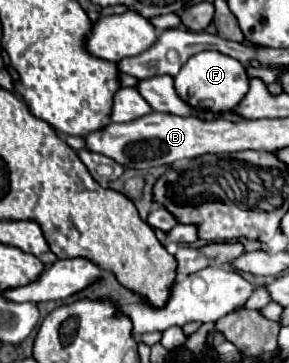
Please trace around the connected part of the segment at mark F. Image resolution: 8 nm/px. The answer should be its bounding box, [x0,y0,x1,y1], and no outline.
[175,51,249,113]

